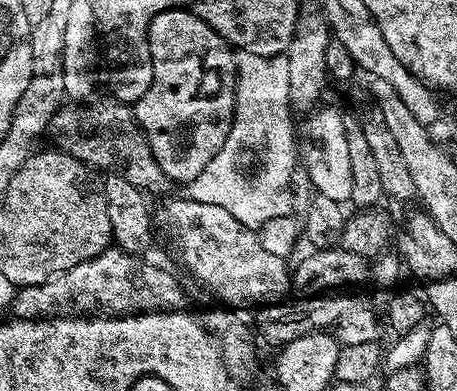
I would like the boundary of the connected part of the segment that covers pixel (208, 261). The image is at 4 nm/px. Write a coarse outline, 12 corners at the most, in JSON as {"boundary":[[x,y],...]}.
{"boundary":[[169,198],[184,267],[224,305],[290,291],[290,267],[219,205]]}

